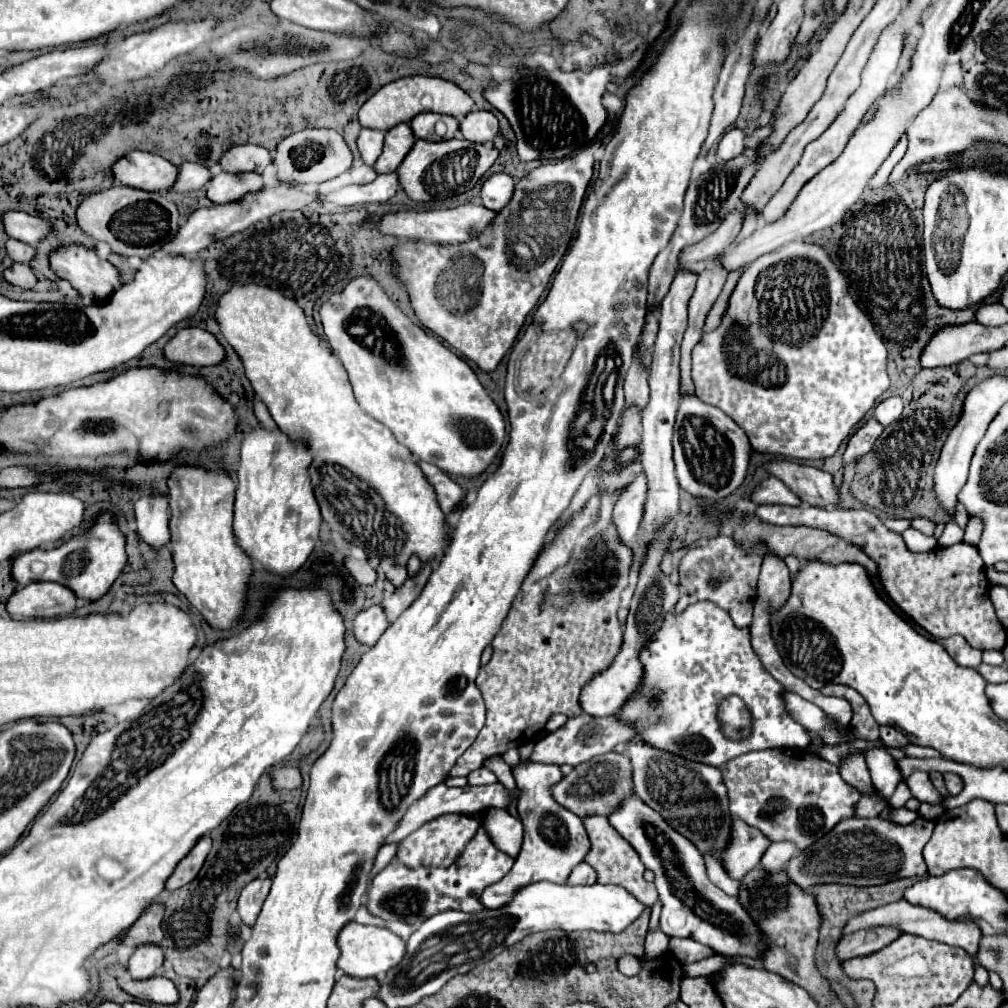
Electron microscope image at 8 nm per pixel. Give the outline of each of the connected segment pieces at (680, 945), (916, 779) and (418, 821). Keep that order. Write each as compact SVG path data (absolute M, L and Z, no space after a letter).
M670 937L669 939L669 951L673 951L673 955L681 961L699 961L703 957L709 957L713 955L715 951L710 947L707 947L693 939L685 939L679 937Z
M921 771L913 773L909 779L905 779L905 783L907 783L907 787L911 789L913 797L915 797L917 801L921 801L921 803L943 805L945 799L949 797L949 795L941 795L941 793L933 787L933 783L929 781L929 775L927 775L927 773L921 773Z
M445 783L433 787L433 791L429 791L429 795L425 795L425 799L421 799L421 803L413 803L413 807L409 807L409 811L405 813L405 817L401 819L397 831L385 841L401 841L405 839L409 833L413 833L415 829L419 829L423 823L427 823L429 819L437 819L439 815L445 813L453 813L453 811L473 811L473 813L485 813L489 809L509 809L513 801L517 801L521 795L521 789L505 789L501 783L493 783L493 785L481 785L481 787L447 787Z

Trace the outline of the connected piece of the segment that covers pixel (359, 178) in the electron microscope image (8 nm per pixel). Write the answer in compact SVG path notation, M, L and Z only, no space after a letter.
M359 165L359 167L351 169L351 183L355 183L355 185L367 185L373 179L377 179L377 173L371 167Z

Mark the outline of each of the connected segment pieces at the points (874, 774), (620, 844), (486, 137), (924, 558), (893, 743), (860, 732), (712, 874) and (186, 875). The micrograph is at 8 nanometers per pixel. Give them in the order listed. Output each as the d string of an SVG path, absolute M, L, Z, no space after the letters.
M881 747L869 749L865 759L867 759L869 773L871 773L871 781L881 795L883 795L883 791L895 791L895 787L903 781L897 761L885 749L881 749Z
M591 815L591 817L585 817L583 819L585 823L585 829L589 833L589 839L591 839L591 851L587 855L587 863L597 871L597 879L599 883L615 883L615 885L621 885L625 887L627 891L631 891L633 895L637 895L637 899L641 899L645 905L653 905L657 899L659 899L659 893L657 893L657 887L655 883L651 881L645 881L643 877L643 863L637 855L637 851L633 851L631 843L625 841L611 825L605 817L599 817L599 815Z
M471 111L461 121L459 131L467 141L491 143L499 133L499 121L491 111Z
M761 505L755 513L761 521L773 525L817 527L857 545L877 563L879 581L891 601L935 639L963 635L965 641L979 651L1001 651L1005 647L1007 631L999 623L993 603L989 601L989 579L977 547L961 541L945 549L939 547L927 553L911 553L901 535L889 531L875 513L865 509Z
M889 725L880 726L880 738L885 745L894 748L901 748L909 744L907 737L897 727L889 727Z
M827 683L821 689L823 695L835 695L835 697L843 697L851 703L853 707L853 719L851 719L851 731L855 733L857 739L865 739L865 741L877 741L879 739L879 725L875 723L875 719L871 717L869 705L865 703L865 699L851 687L847 685L835 685L835 683Z
M643 739L631 741L627 747L627 755L633 765L633 783L635 783L635 793L639 795L639 799L643 803L649 803L649 807L661 813L673 829L681 831L681 835L687 835L687 839L691 839L697 845L697 849L705 855L709 880L712 883L715 883L717 887L723 887L727 895L737 895L739 881L729 879L721 863L709 855L709 853L721 851L727 845L729 827L731 827L731 815L727 811L729 799L727 799L727 791L725 791L719 769L689 761L669 751L661 751L645 743Z
M203 835L203 837L195 843L195 847L177 863L175 871L173 871L171 877L167 879L165 887L167 887L169 891L173 891L173 889L183 887L183 885L187 885L189 881L193 881L195 875L199 873L199 869L203 867L209 851L211 851L211 837L209 837L209 835Z

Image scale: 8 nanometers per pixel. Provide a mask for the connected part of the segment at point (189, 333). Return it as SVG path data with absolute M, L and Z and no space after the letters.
M181 329L167 345L165 357L183 365L217 365L227 359L225 347L215 339L213 333L203 329Z

